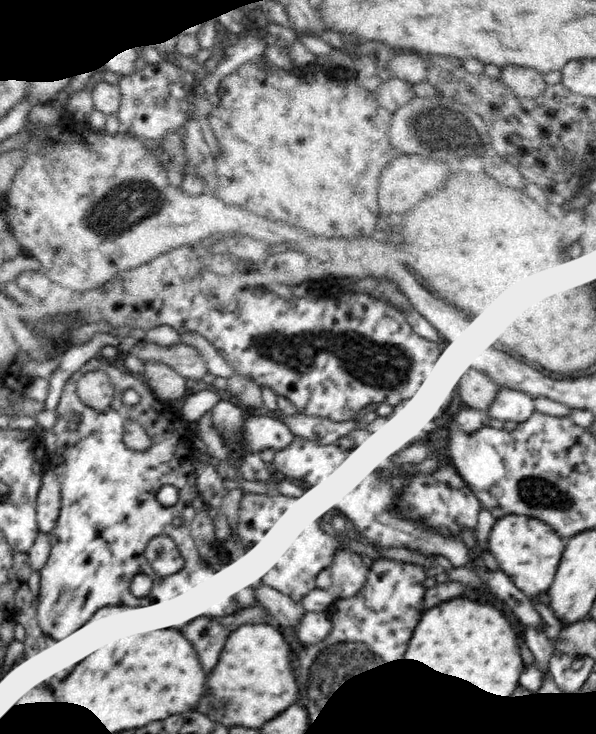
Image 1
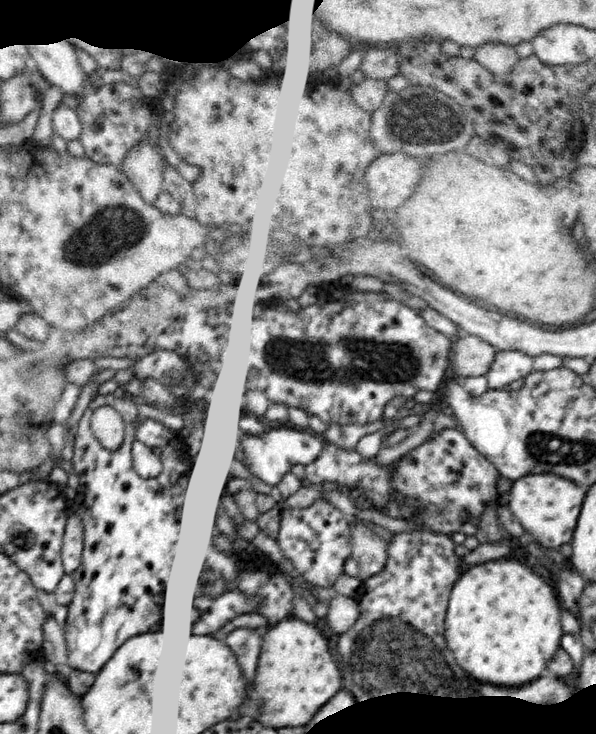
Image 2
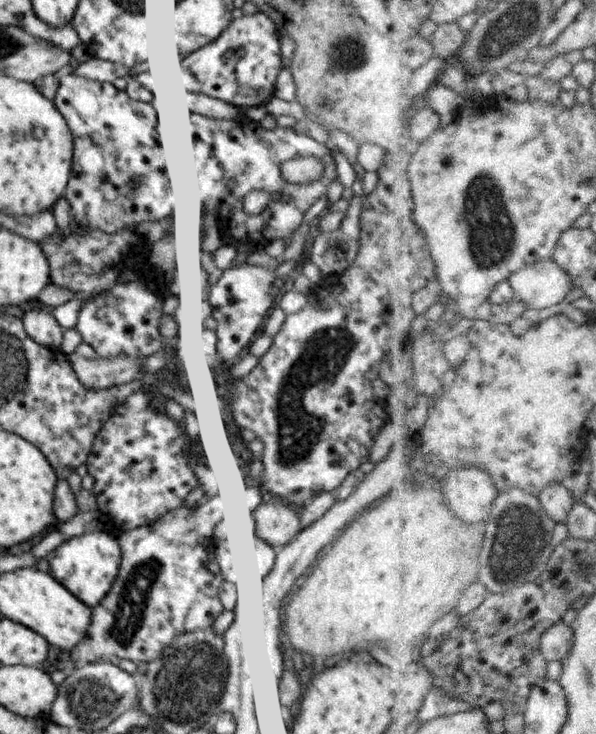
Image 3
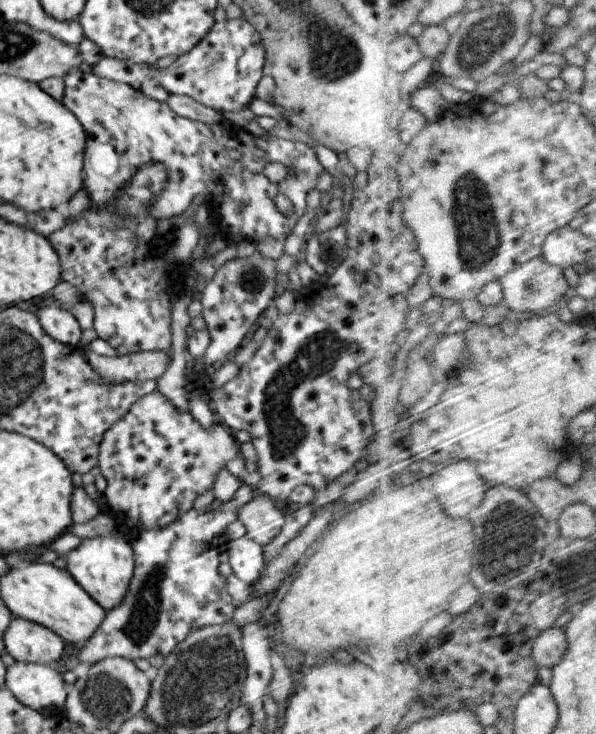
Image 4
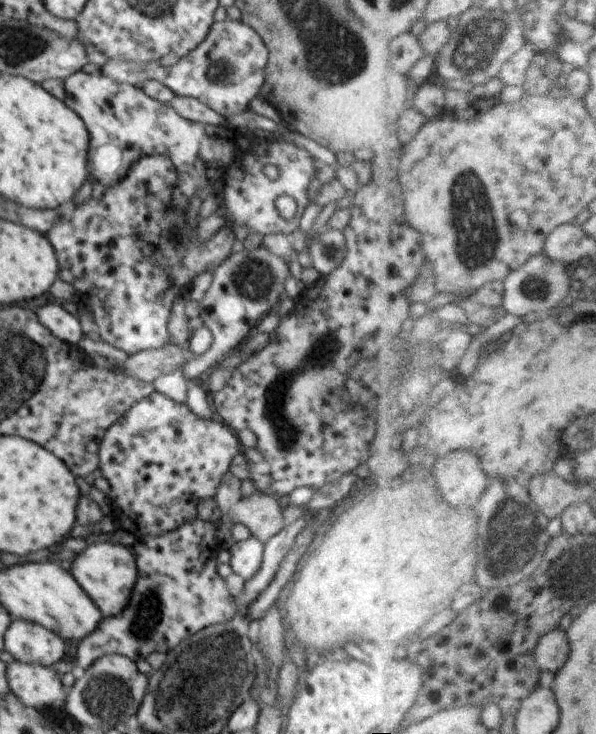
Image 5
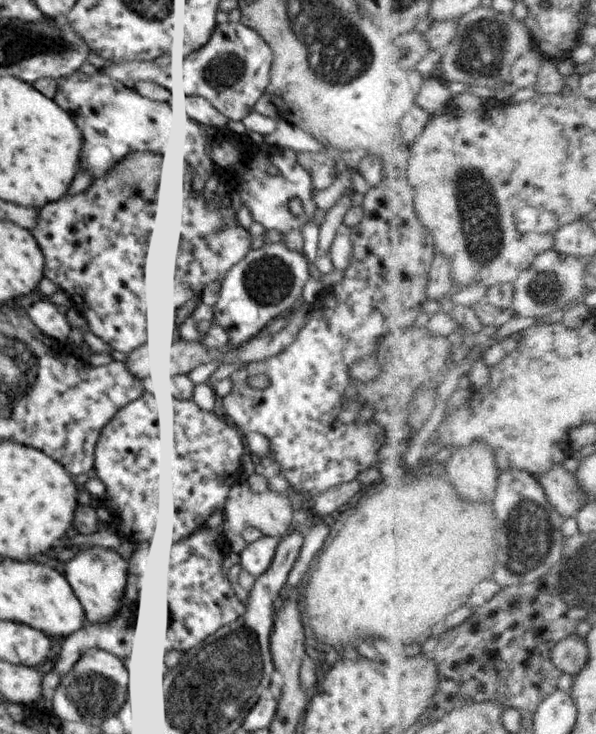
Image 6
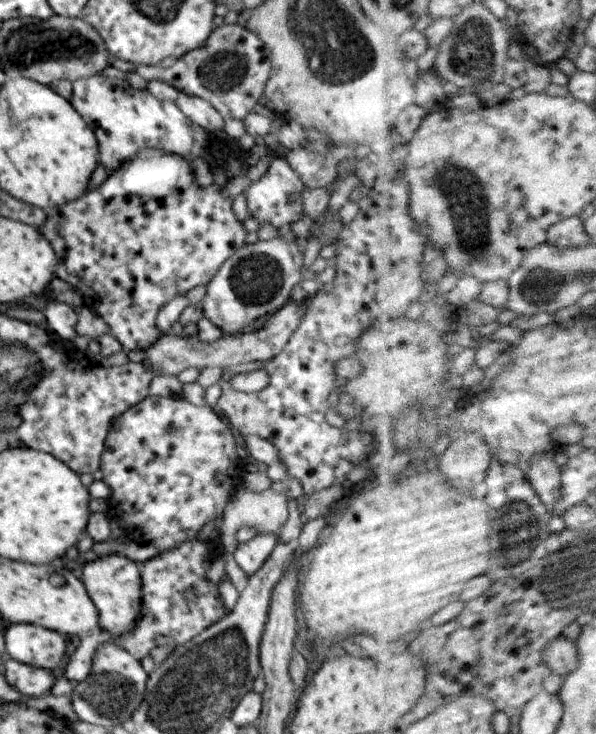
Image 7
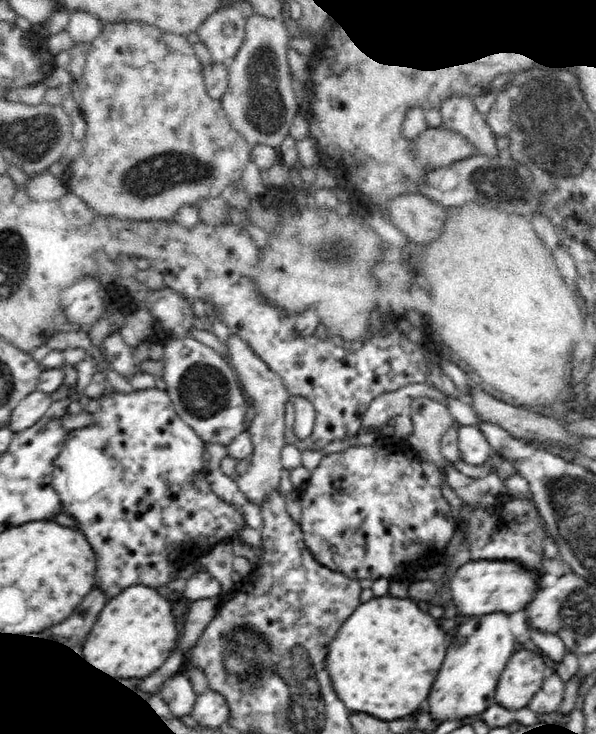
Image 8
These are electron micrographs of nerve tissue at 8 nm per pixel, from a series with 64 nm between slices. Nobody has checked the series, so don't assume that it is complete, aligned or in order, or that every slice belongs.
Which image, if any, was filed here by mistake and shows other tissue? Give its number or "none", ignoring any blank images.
none

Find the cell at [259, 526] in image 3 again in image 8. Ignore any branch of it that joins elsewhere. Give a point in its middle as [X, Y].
[432, 419]

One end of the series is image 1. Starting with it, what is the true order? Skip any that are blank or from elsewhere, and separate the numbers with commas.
1, 2, 3, 4, 5, 6, 7, 8

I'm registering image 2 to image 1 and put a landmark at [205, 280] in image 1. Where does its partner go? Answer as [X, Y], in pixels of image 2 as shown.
[195, 299]

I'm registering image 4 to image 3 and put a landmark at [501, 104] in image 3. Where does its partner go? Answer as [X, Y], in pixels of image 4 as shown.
[487, 106]

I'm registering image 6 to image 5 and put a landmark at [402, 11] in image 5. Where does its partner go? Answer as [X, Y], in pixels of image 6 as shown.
[404, 11]

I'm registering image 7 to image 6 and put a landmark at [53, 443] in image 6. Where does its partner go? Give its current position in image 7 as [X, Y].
[59, 443]

